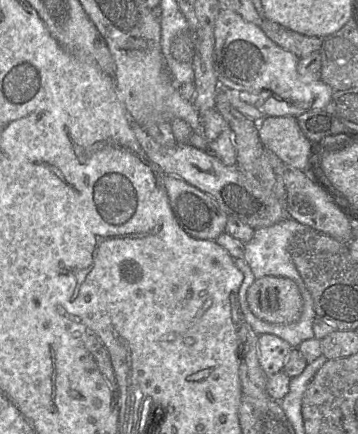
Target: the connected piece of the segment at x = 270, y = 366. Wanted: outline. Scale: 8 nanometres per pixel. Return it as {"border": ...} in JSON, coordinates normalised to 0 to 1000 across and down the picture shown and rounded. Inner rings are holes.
{"border":[[[763,770],[721,774],[723,836],[746,866],[788,855],[816,797]]]}

